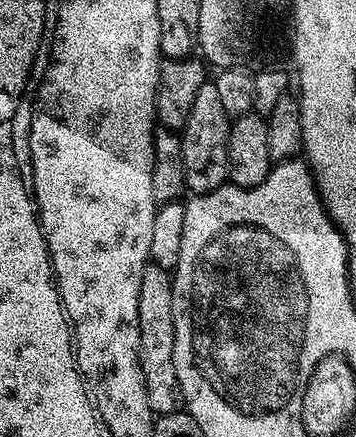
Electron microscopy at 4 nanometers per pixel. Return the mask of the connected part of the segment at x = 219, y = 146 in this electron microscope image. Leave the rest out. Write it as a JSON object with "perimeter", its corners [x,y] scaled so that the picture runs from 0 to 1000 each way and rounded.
{"perimeter":[[[579,185],[570,204],[559,204],[559,215],[551,217],[537,268],[525,268],[525,286],[503,309],[520,380],[520,423],[542,446],[576,446],[584,437],[601,437],[607,428],[635,426],[643,396],[638,323],[646,279],[649,265],[632,256],[626,238],[615,231],[607,188]]]}

